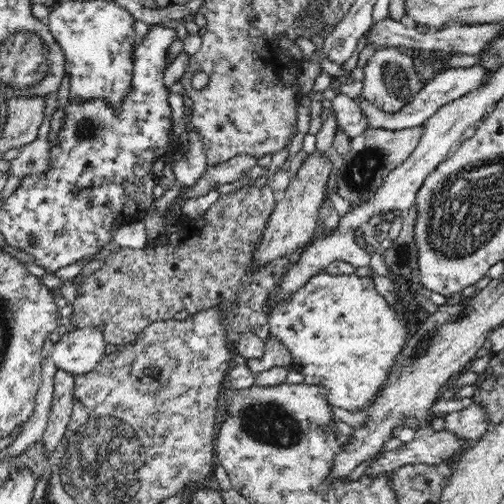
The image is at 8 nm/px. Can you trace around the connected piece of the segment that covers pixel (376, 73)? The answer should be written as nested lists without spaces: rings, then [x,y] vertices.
[[[400,48],[377,49],[368,60],[364,70],[364,87],[361,96],[387,114],[400,112],[401,108],[424,88],[424,83],[420,81],[416,67],[414,67],[413,58],[403,53]]]

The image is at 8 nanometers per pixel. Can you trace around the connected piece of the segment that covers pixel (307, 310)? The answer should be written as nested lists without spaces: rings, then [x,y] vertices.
[[[322,270],[271,310],[269,328],[272,336],[290,351],[293,367],[303,374],[304,383],[326,388],[326,399],[332,406],[356,412],[372,404],[382,384],[386,383],[390,368],[412,334],[413,325],[378,293],[372,277],[360,277],[355,273],[330,275]]]

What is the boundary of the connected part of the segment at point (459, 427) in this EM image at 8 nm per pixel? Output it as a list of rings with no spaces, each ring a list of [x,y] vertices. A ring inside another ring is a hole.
[[[472,403],[472,405],[461,411],[453,411],[445,417],[446,431],[450,431],[468,442],[477,441],[490,426],[490,417],[486,413],[486,407]]]

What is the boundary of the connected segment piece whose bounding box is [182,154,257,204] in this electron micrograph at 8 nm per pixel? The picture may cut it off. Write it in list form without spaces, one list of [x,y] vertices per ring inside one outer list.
[[[242,154],[242,156],[234,156],[230,160],[206,168],[204,174],[197,180],[198,182],[182,192],[182,204],[189,199],[198,198],[212,192],[214,185],[222,186],[240,180],[242,176],[250,172],[251,168],[256,166],[256,161],[257,158]]]

